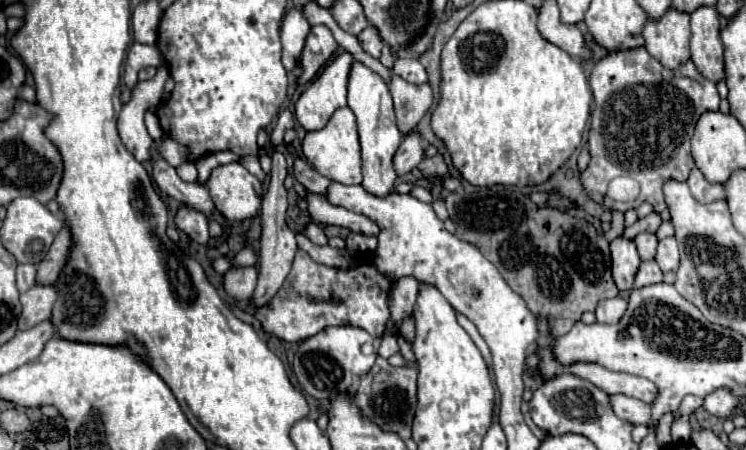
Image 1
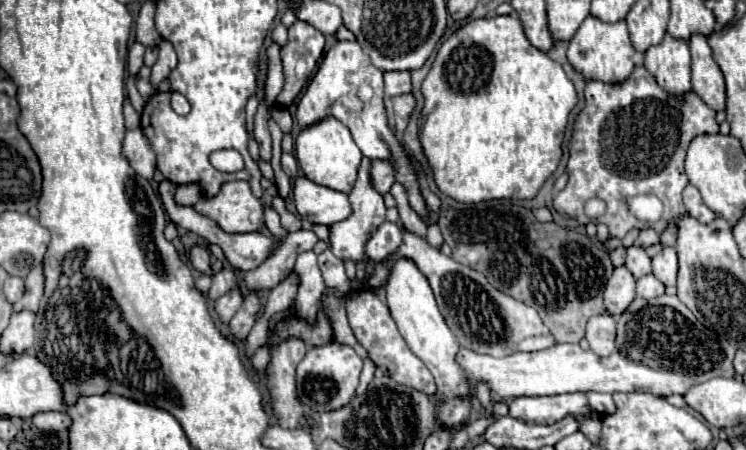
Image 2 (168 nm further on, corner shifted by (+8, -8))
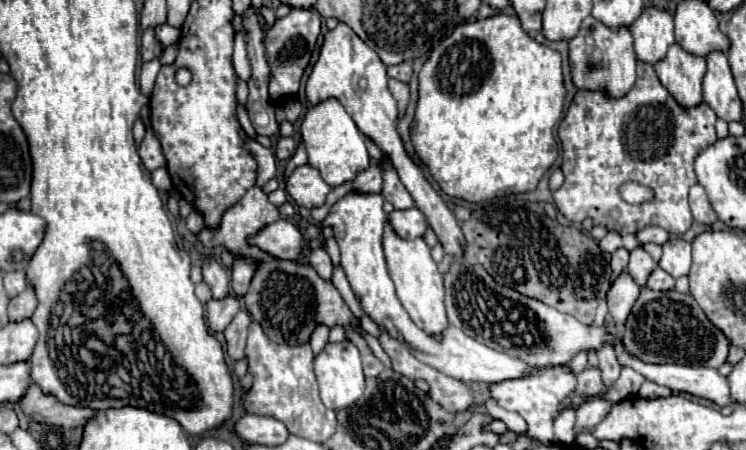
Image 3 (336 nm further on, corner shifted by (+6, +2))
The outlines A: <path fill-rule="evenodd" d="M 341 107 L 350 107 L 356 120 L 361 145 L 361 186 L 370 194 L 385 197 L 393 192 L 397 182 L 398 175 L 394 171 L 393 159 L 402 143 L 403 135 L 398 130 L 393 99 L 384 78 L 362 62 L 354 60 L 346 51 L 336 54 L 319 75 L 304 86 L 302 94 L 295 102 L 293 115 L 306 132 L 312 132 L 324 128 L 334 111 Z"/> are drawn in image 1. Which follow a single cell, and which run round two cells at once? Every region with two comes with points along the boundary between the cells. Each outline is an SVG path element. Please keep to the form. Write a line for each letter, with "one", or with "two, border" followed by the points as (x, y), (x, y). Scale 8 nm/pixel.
A: two, border (354, 60), (351, 63), (347, 78), (347, 106)

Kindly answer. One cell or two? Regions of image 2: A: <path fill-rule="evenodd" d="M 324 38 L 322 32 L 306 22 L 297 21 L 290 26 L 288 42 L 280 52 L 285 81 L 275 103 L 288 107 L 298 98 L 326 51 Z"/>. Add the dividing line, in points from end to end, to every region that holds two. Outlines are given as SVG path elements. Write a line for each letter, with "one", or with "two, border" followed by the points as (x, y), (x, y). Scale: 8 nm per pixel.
A: one

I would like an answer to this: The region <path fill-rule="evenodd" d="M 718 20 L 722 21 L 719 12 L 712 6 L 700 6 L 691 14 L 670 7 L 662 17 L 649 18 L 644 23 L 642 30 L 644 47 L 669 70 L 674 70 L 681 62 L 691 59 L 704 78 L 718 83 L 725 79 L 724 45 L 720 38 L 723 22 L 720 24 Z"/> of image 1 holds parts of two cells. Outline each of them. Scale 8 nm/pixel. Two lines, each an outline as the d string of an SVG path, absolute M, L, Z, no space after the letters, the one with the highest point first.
M700 6L690 14L691 60L704 78L718 83L725 79L724 45L720 38L723 22L712 6Z
M668 8L660 18L649 18L644 23L642 35L644 47L662 66L669 70L691 59L690 14Z

